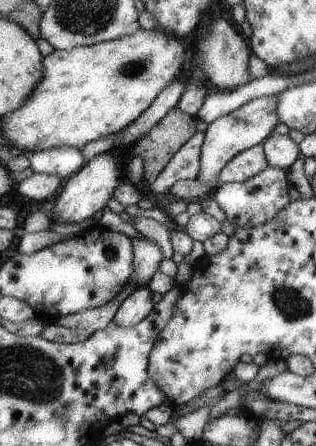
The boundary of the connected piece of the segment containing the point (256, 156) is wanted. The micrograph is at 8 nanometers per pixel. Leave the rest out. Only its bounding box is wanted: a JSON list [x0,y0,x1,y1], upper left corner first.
[219,143,269,184]

